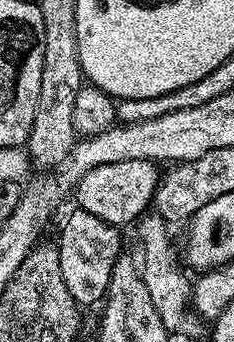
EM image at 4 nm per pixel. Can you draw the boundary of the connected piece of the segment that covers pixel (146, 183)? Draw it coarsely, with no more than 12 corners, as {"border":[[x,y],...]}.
{"border":[[144,159],[92,167],[77,208],[125,227],[151,208],[159,166]]}

